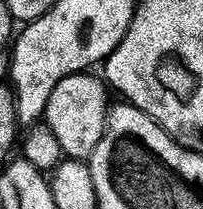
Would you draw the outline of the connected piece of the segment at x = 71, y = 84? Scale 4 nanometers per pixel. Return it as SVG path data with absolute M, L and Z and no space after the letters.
M90 71L74 72L61 78L61 82L53 86L53 94L49 94L49 102L42 114L45 125L57 138L62 151L71 158L90 157L91 151L103 136L103 129L107 127L109 88L98 75L91 75L95 74Z

